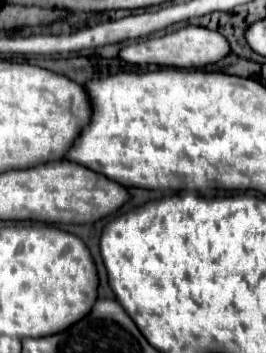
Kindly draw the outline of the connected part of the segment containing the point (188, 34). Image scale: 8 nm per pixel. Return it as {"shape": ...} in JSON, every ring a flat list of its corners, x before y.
{"shape":[[186,26,186,28,176,30,172,34,166,34,166,36,134,42,134,44,122,48,120,58,124,62,136,64,136,66,140,66,140,64,156,64,156,66,170,66,170,68,200,68,200,66,216,64,216,62,224,60,230,52,232,52,230,44,220,32,200,28,200,26]]}

